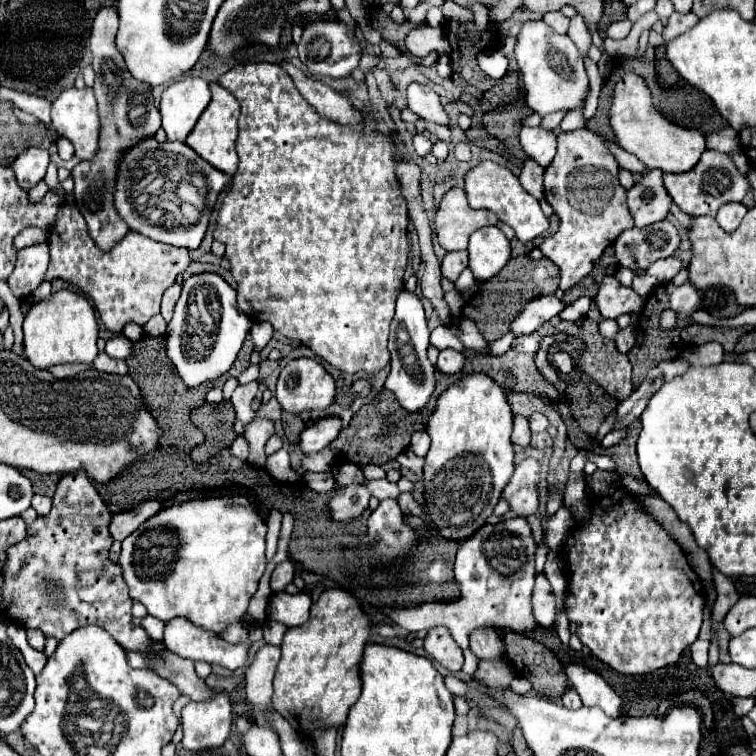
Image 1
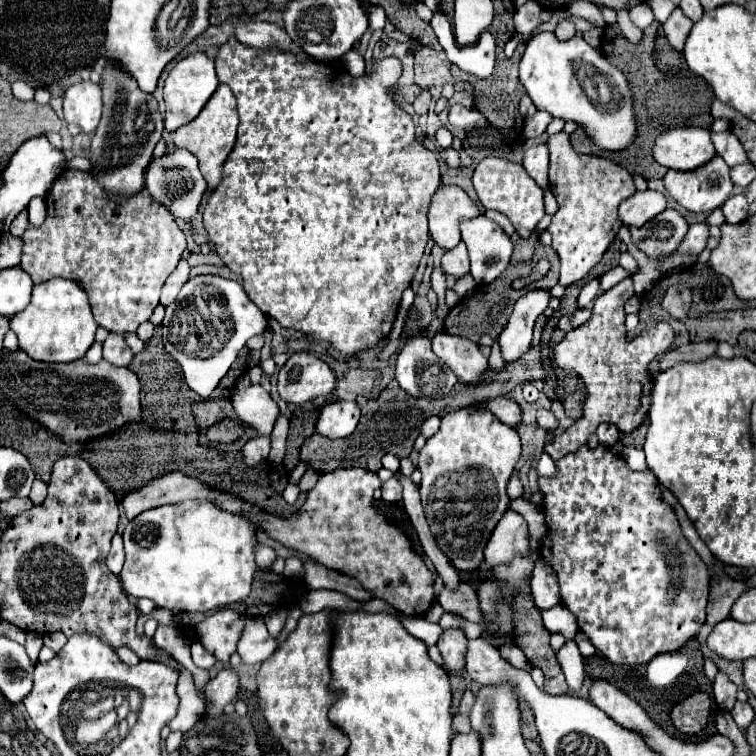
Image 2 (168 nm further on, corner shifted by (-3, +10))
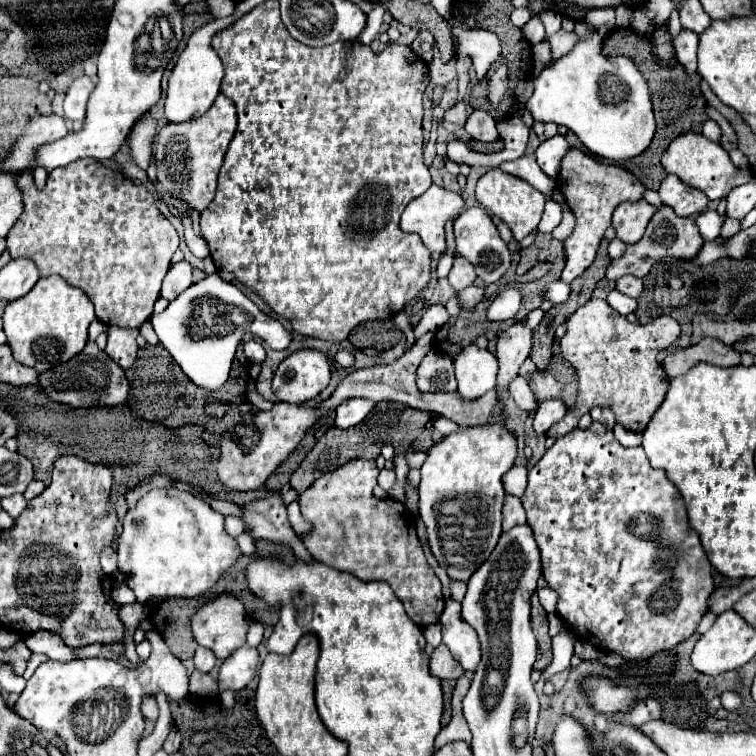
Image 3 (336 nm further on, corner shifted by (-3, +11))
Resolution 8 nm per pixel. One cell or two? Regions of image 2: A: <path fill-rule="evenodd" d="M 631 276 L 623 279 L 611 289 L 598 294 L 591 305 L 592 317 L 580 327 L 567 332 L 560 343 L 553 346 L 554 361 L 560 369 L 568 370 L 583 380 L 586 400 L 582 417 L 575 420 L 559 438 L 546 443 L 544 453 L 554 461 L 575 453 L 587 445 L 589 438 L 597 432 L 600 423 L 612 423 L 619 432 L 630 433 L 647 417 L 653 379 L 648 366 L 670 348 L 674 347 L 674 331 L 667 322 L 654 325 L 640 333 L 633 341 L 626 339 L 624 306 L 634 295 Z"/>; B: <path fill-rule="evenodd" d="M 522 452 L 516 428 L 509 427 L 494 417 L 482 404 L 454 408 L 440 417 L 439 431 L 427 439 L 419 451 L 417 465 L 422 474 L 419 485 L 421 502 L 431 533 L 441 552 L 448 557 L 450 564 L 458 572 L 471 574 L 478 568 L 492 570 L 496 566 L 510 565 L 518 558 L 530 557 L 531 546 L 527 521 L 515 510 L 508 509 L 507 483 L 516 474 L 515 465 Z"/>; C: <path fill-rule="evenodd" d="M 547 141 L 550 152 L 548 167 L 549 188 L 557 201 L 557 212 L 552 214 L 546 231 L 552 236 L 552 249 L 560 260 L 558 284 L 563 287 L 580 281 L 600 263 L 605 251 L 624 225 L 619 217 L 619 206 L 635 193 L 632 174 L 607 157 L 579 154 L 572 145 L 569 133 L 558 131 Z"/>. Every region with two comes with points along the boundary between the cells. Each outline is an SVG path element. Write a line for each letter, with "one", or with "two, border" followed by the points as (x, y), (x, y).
A: one
B: two, border (508, 510), (494, 525), (484, 544), (481, 562), (483, 566)
C: one

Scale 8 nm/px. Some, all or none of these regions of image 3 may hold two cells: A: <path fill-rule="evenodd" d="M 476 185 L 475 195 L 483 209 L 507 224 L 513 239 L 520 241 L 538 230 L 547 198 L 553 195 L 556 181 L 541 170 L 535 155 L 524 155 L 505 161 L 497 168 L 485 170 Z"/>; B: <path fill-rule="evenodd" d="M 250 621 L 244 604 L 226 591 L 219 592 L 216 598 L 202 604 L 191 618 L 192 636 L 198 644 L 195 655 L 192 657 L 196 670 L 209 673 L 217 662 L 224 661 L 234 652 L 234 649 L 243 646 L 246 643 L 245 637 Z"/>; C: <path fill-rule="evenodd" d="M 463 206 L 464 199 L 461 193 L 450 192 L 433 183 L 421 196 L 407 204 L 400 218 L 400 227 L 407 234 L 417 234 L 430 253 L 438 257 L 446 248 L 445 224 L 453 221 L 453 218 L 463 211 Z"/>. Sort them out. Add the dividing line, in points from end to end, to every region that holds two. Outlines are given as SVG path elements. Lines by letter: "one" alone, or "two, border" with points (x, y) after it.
A: two, border (498, 166), (506, 173), (520, 177), (530, 183), (547, 197)
B: two, border (198, 646), (206, 647), (218, 661)
C: one

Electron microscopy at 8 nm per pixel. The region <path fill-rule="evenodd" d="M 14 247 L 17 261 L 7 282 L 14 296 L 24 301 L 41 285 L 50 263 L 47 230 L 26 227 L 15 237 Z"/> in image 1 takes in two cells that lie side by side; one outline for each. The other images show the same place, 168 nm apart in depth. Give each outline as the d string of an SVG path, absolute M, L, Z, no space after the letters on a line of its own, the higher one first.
M26 227L14 239L15 250L21 250L36 243L47 242L47 230L39 229L39 227Z
M47 242L36 243L31 247L17 250L17 261L7 280L14 296L21 301L30 297L43 282L49 263Z

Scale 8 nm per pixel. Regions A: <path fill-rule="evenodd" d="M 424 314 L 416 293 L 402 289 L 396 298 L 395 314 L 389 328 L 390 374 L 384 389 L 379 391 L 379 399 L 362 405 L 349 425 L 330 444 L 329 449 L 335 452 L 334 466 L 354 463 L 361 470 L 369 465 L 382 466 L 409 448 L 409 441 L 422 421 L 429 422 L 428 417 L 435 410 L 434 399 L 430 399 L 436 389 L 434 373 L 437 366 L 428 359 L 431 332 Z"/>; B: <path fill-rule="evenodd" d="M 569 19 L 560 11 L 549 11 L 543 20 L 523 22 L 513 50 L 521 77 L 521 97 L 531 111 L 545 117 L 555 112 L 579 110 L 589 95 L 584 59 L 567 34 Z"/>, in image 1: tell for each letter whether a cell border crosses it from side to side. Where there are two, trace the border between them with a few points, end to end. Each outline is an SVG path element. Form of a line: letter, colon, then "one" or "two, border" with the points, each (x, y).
A: two, border (384, 388), (404, 408), (411, 412), (422, 409), (430, 401)
B: two, border (543, 20), (556, 32), (566, 34)

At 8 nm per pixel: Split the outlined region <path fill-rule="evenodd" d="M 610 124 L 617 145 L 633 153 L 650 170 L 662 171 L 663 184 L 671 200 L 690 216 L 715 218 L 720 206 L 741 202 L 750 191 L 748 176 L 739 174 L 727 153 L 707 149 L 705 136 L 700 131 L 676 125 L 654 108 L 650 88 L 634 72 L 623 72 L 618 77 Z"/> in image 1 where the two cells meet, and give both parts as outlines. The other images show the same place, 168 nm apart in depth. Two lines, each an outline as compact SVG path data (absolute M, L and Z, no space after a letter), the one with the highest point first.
M631 71L618 77L611 103L610 124L617 145L633 153L650 170L660 170L663 174L690 171L707 150L705 136L700 131L676 125L654 108L650 88L642 77Z
M707 149L702 153L697 165L686 173L663 174L663 184L671 200L674 200L680 209L693 217L708 216L715 218L720 206L741 202L742 198L750 191L748 176L739 174L732 158L727 153Z

